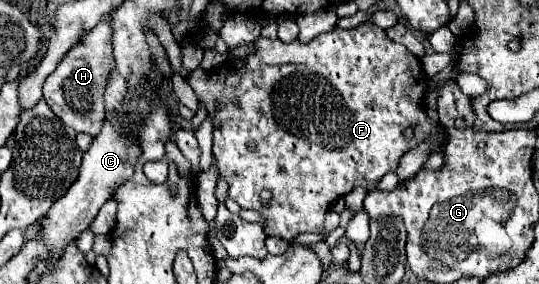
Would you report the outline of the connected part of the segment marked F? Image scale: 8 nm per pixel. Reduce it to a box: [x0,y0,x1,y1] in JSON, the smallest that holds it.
[188,21,442,241]

